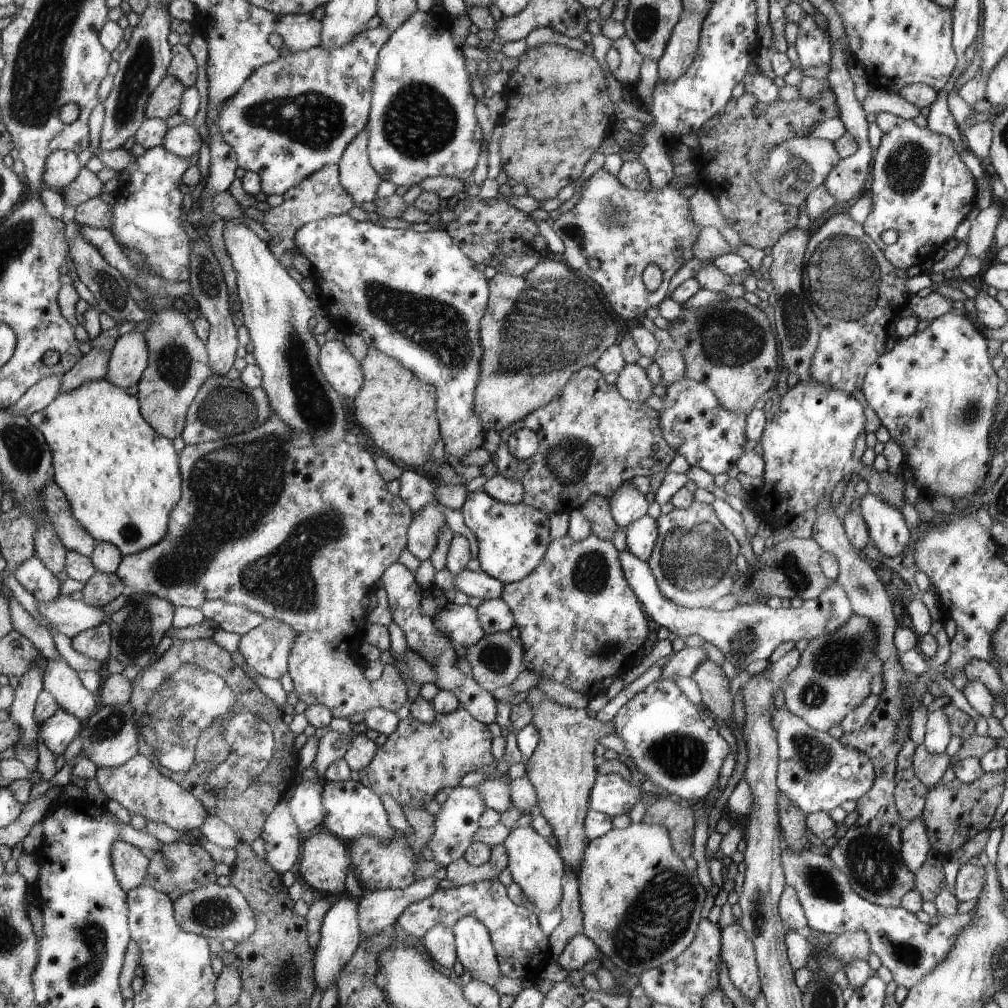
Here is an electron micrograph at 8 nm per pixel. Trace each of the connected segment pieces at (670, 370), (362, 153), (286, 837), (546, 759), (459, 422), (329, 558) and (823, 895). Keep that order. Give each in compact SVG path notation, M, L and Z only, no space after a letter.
M657 328L652 334L659 340L658 350L652 359L660 367L663 378L670 383L684 378L685 360L674 339L663 329Z
M364 130L351 141L338 164L341 184L349 191L357 207L362 202L374 202L384 182L377 169L373 167L368 148L369 132Z
M288 802L278 803L273 814L266 819L260 837L265 842L263 858L278 874L288 872L298 862L300 831Z
M536 687L528 691L526 700L533 706L532 723L539 730L538 746L524 762L526 776L535 788L541 815L552 827L561 859L568 869L578 872L588 846L584 824L588 794L595 786L594 746L598 738L615 734L615 726L612 721L603 723L596 717L590 718L586 709L560 706Z
M348 214L336 215L319 221L312 221L305 224L295 236L299 253L305 256L313 264L313 277L321 288L324 298L330 298L336 305L333 319L346 321L350 325L350 331L363 336L368 348L378 349L386 353L389 357L394 357L400 361L410 372L415 373L422 381L426 381L434 388L438 388L438 408L442 408L442 436L440 440L445 444L445 456L448 461L449 456L456 456L462 460L468 452L476 450L482 446L484 440L484 427L478 412L475 411L476 390L481 382L481 358L483 348L481 347L480 321L486 314L489 303L488 280L484 278L484 272L476 270L474 260L458 246L444 229L438 231L416 232L412 229L392 229L382 228L372 221L356 222Z
M271 410L270 418L261 427L217 441L185 445L178 454L182 472L182 498L170 512L166 536L149 549L123 557L114 574L120 577L129 594L152 595L170 601L175 607L200 608L207 600L222 599L237 605L246 605L266 619L281 620L291 626L297 635L289 656L287 673L294 683L294 700L300 700L306 706L323 705L330 709L333 718L337 719L350 718L356 712L366 712L378 707L396 713L409 702L407 687L399 670L394 664L386 664L380 679L366 680L362 674L364 660L360 660L358 664L356 648L362 644L362 634L366 628L366 608L362 606L362 600L372 590L374 582L397 562L400 553L408 547L408 530L413 522L412 510L406 502L400 500L399 494L388 492L387 482L380 476L372 454L365 448L352 445L349 440L338 443L336 447L295 447L291 443L293 435L294 431L289 425L284 424L275 415L275 411Z
M787 847L781 854L781 863L787 887L794 888L804 909L807 929L814 929L821 933L834 933L835 935L846 931L864 931L871 942L871 952L877 954L881 964L892 972L893 981L897 986L902 986L906 990L915 987L949 955L956 935L975 919L974 911L958 912L954 916L937 914L938 923L931 926L921 922L914 913L908 912L905 908L872 904L851 889L848 875L844 874L844 871L840 870L828 855L814 854L810 849L798 852Z

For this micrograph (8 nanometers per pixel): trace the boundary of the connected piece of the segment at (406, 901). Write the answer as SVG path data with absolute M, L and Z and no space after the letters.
M432 875L417 879L404 890L370 891L368 895L356 899L362 939L392 927L407 906L423 901L435 893L440 888L439 881Z

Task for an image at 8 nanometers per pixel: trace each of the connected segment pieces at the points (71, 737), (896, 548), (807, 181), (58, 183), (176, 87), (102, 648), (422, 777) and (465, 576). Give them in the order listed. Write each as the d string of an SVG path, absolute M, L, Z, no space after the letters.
M59 708L54 715L40 725L40 740L57 760L79 735L78 732L80 732L83 724L79 718Z
M867 492L860 501L859 512L867 524L869 537L880 556L900 556L912 544L911 530L903 514L886 504L878 495Z
M808 135L787 140L771 148L769 159L757 181L761 189L773 200L785 205L799 206L805 202L809 192L825 181L830 171L840 162L840 155L832 141Z
M58 149L45 162L43 183L50 189L62 190L68 186L80 172L80 162L74 151Z
M172 75L165 79L154 89L145 106L145 116L148 119L166 120L179 113L182 93L185 86Z
M106 622L97 627L85 630L75 637L72 637L71 644L76 652L80 652L86 658L98 660L98 662L104 665L110 657L110 625Z
M462 706L447 715L436 713L436 718L431 723L423 723L409 716L399 720L396 730L387 736L384 744L378 746L370 764L358 771L359 781L380 796L388 794L401 807L412 806L412 808L424 809L424 804L430 802L436 796L436 792L440 792L440 788L460 787L460 781L469 772L474 772L482 766L494 766L496 760L490 752L490 744L492 738L488 726L484 726Z
M466 568L454 575L453 588L464 592L466 596L474 596L487 601L501 598L504 583L488 576L485 572L474 572Z

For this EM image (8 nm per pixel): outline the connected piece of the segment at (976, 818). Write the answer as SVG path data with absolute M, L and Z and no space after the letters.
M1005 771L982 773L974 782L953 779L947 784L936 784L925 796L925 807L920 818L926 825L931 850L949 857L980 831L988 829L1000 804L1005 786Z

